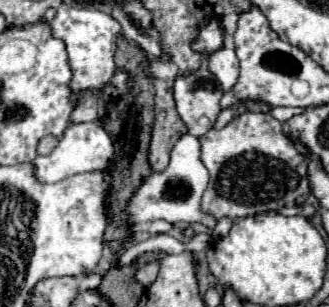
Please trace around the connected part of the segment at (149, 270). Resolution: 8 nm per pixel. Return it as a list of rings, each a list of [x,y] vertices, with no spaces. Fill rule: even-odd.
[[[157,261],[145,263],[145,265],[137,267],[133,273],[133,279],[143,287],[149,287],[155,281],[155,277],[157,277]]]

